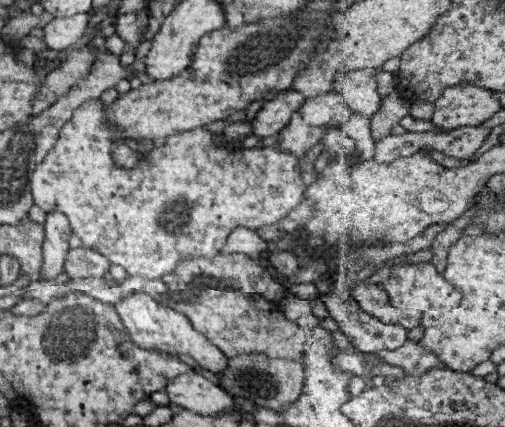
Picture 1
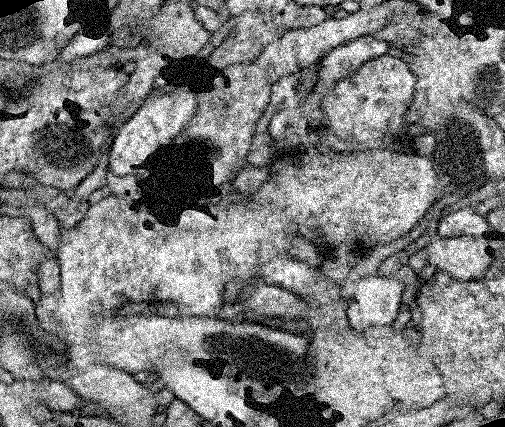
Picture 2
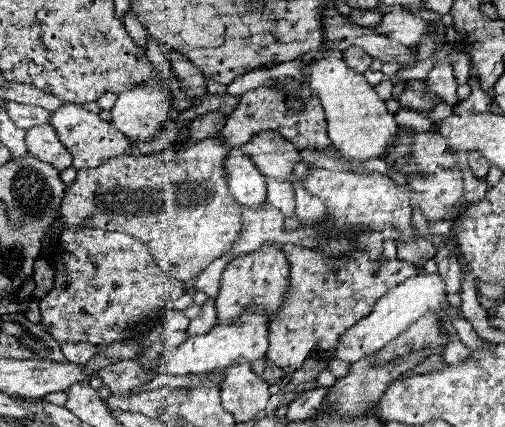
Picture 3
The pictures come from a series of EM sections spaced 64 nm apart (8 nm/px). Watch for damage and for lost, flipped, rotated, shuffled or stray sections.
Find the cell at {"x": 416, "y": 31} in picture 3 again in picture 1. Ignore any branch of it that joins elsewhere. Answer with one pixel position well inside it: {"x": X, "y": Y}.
{"x": 60, "y": 34}

